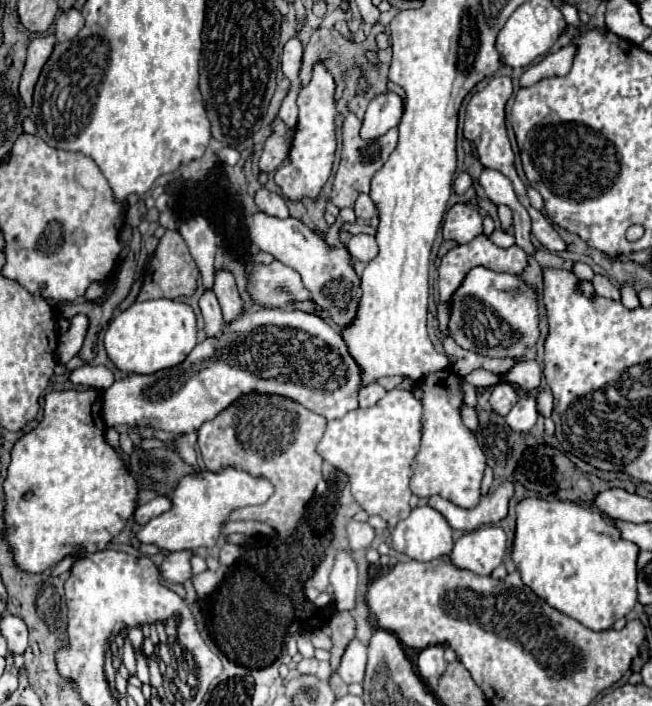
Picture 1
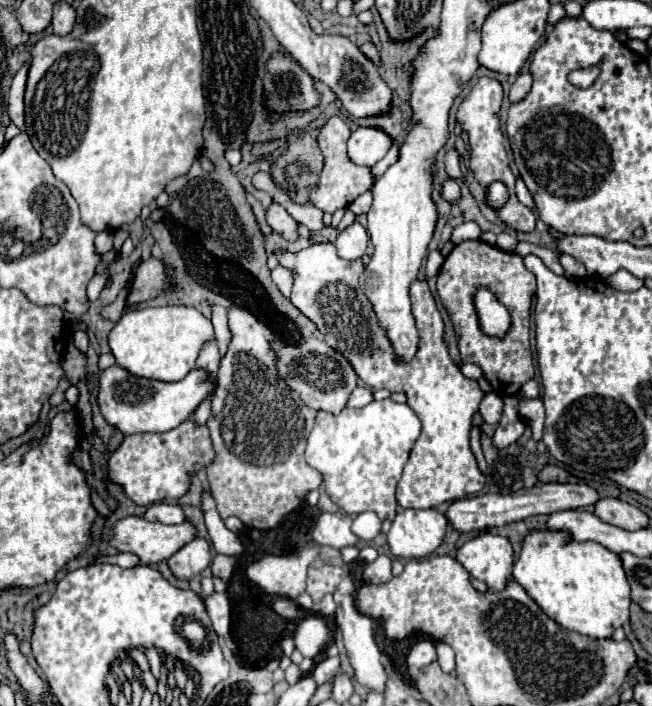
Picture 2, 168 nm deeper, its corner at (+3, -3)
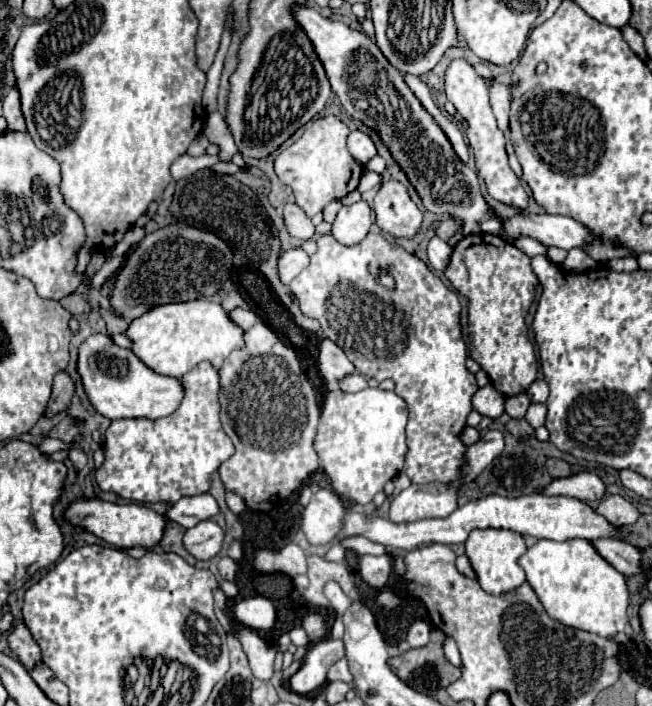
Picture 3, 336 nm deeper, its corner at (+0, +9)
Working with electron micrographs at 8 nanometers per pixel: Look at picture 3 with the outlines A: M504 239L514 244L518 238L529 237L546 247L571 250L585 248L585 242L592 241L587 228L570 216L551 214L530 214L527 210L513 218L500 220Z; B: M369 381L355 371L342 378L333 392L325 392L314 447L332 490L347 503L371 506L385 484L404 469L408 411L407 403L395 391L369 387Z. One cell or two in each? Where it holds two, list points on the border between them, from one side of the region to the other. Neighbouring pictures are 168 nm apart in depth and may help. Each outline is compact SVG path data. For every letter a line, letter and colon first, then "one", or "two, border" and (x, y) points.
A: one
B: two, border (336, 387), (347, 392), (355, 392), (368, 387)

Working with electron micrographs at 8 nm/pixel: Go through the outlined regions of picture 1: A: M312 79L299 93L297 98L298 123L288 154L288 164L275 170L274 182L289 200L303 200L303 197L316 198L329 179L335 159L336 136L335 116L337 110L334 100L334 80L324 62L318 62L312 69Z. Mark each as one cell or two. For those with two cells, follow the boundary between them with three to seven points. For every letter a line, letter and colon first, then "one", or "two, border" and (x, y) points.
A: one

